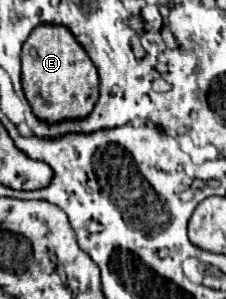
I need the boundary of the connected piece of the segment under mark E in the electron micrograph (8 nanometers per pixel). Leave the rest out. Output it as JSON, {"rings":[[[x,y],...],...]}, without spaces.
{"rings":[[[40,24],[22,46],[22,88],[38,120],[56,124],[86,118],[98,100],[98,72],[70,30]]]}

